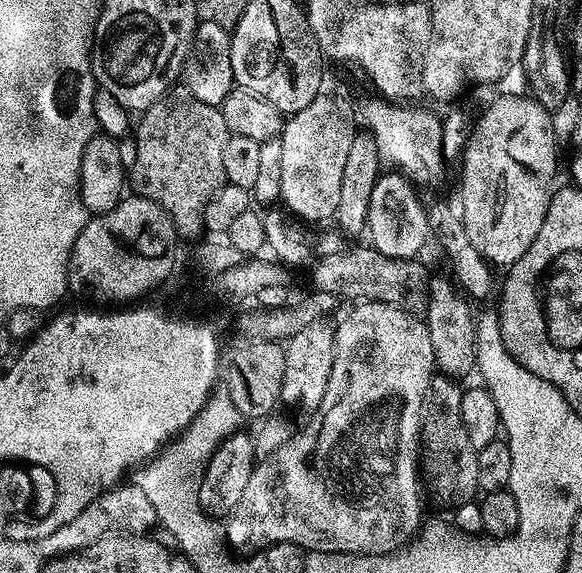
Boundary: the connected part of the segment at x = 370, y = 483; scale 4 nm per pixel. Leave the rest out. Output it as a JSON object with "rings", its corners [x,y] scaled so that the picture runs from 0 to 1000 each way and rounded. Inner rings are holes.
{"rings":[[[644,524],[634,527],[615,527],[607,532],[608,538],[588,560],[579,560],[574,574],[574,630],[570,632],[570,660],[564,660],[564,681],[557,681],[557,695],[550,702],[550,709],[531,728],[533,733],[519,749],[512,747],[503,756],[498,768],[488,771],[485,778],[467,791],[457,803],[443,803],[433,820],[433,834],[426,834],[426,848],[419,853],[419,864],[414,866],[412,876],[405,876],[399,899],[393,902],[388,921],[388,942],[397,958],[407,956],[436,956],[430,960],[455,960],[466,949],[474,946],[502,946],[509,953],[526,958],[527,965],[534,963],[582,963],[593,970],[668,970],[674,963],[682,963],[686,956],[692,955],[713,934],[711,921],[704,914],[691,914],[698,908],[698,899],[703,894],[711,894],[718,887],[718,838],[722,845],[722,763],[725,757],[725,736],[729,731],[729,707],[732,702],[732,684],[739,677],[739,660],[747,654],[749,637],[746,634],[746,620],[742,618],[742,597],[735,590],[735,576],[730,564],[723,557],[703,551],[694,541],[687,541],[672,531],[655,531]]]}

